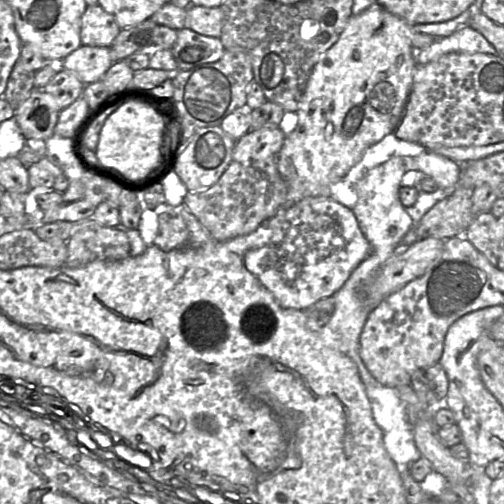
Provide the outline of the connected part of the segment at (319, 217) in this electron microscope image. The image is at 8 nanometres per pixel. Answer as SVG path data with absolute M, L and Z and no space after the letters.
M307 197L301 199L296 203L285 206L273 217L264 221L264 223L267 224L267 228L271 229L271 238L269 243L261 248L247 251L244 256L244 264L247 270L258 278L262 285L272 293L277 302L284 308L305 310L319 300L333 296L333 294L345 284L357 265L372 251L372 246L362 233L352 209L349 209L331 197Z

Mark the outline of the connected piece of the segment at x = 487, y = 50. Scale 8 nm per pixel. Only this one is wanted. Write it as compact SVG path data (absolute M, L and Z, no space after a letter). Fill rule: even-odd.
M466 25L453 34L436 40L431 45L416 51L417 64L427 64L448 53L497 55L496 49L478 31Z

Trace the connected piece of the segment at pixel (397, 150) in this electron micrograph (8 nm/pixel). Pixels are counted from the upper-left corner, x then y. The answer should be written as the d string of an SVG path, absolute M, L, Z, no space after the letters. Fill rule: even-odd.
M394 132L389 133L365 151L361 160L348 173L347 179L355 179L395 156L418 156L421 153L421 147L398 139Z

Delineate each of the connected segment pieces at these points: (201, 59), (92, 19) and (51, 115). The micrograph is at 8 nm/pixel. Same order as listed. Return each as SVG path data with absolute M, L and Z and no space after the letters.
M184 27L177 30L177 39L171 52L178 70L189 70L218 61L225 48L220 38L199 34Z
M99 4L87 6L81 18L82 45L110 47L121 28Z
M33 88L14 117L26 139L46 140L54 134L60 110L50 94Z

